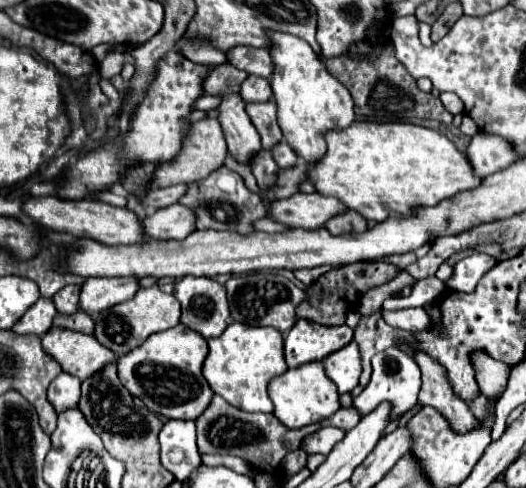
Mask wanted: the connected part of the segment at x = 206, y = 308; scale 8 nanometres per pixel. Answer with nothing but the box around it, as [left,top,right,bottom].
[173,276,229,338]

